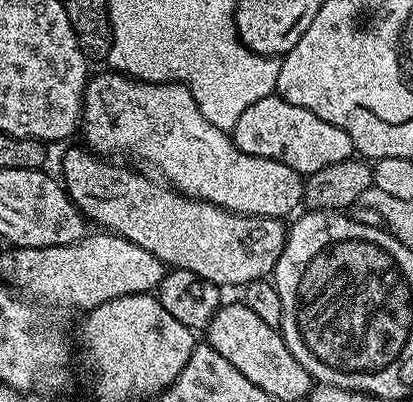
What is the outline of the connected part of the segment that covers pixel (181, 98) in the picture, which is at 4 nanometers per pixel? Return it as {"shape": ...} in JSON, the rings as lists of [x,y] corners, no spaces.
{"shape":[[[105,70],[99,76],[91,75],[86,82],[86,93],[82,99],[82,121],[80,124],[81,131],[86,131],[85,143],[93,151],[101,154],[106,158],[126,158],[122,156],[131,156],[134,160],[139,160],[147,169],[153,170],[161,176],[165,183],[175,187],[179,192],[186,196],[191,196],[193,200],[203,200],[209,204],[215,204],[218,208],[227,208],[230,212],[238,212],[241,216],[272,216],[275,218],[286,218],[289,212],[297,213],[303,207],[304,197],[306,195],[306,185],[304,183],[303,173],[292,170],[292,166],[284,166],[284,162],[276,162],[272,158],[260,158],[259,156],[249,156],[235,146],[230,132],[221,132],[204,114],[200,114],[198,103],[194,101],[194,96],[189,88],[184,84],[149,84],[146,80],[135,80],[132,76],[124,76],[120,72]]]}

